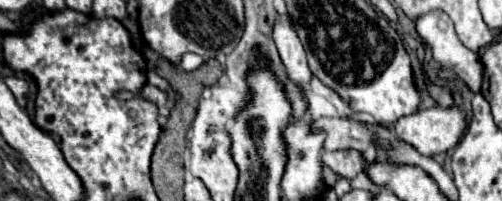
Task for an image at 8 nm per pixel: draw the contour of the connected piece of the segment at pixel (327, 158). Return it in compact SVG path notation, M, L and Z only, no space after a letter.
M338 149L338 151L324 151L322 163L328 165L336 175L344 179L354 179L358 173L366 169L366 159L356 149Z

